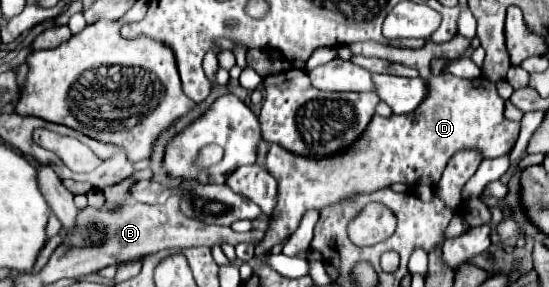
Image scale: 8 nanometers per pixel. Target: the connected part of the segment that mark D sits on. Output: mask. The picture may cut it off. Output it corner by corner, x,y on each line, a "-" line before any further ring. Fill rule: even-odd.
358,42
352,46
354,54
378,56
418,68
420,76
430,82
430,98
426,98
426,102
422,102
422,106
418,106
414,114
372,118
370,130
366,130
362,142
356,142
356,150
350,150
350,154
340,154
338,158
330,158
330,162
296,158
288,150
272,144
266,154
266,168
270,170
270,174
274,174
274,178
278,178
278,218
272,218
266,232
266,242
256,246
256,257
262,256
274,244
284,242
296,230
308,210
322,210
352,194
376,192
396,182
410,186
420,182
436,184
448,160
466,146
478,148
484,159
498,158
512,150
516,140
516,122
504,116
506,102
498,96
496,84
484,76
464,80
452,74
430,74
428,50
432,50
432,46
436,44
428,42
420,50
374,46
374,42

